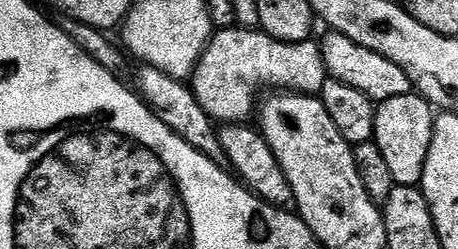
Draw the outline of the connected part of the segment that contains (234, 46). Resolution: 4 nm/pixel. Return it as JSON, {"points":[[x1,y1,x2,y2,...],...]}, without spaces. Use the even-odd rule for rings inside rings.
{"points":[[237,26,227,27,225,29,215,30,214,34,210,37,210,42,207,43,204,53,200,57,197,64,194,66,194,72,188,80,188,86,193,91,196,101,200,101,200,109,204,109,204,113,208,113,211,119,217,121,222,125,238,125,246,119,250,114,255,114,256,103,254,107,254,94,257,93,261,87,278,87,274,89,281,89,286,93,297,93,299,95,313,95,317,96,321,92,322,87,326,84,328,76,326,74,326,66,322,60,322,49,321,46,313,38,305,39,299,43,285,43,284,41,276,41,272,36,267,35,265,31,261,29,239,29]]}

